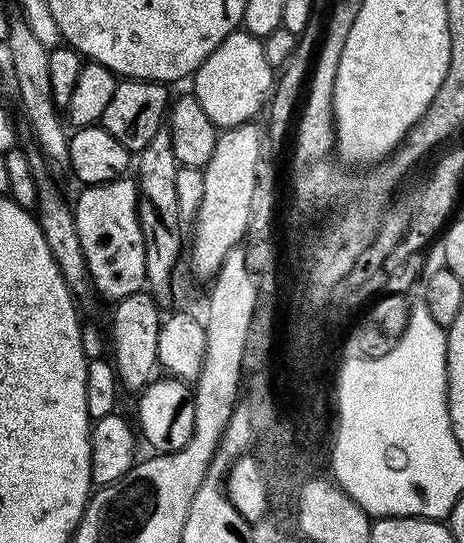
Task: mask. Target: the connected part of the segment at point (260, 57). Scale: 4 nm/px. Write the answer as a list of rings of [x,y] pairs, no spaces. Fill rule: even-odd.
[[[244,29],[232,31],[191,76],[191,94],[219,129],[238,127],[262,114],[275,86],[275,67],[268,63],[264,42]]]

